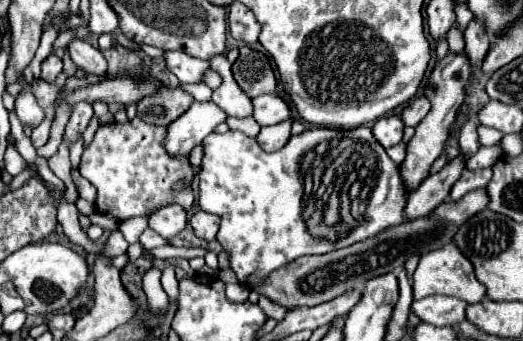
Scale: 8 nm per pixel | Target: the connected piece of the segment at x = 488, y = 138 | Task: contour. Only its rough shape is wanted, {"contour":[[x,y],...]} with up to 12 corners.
{"contour":[[479,125],[479,143],[483,147],[497,145],[503,137],[493,127]]}

